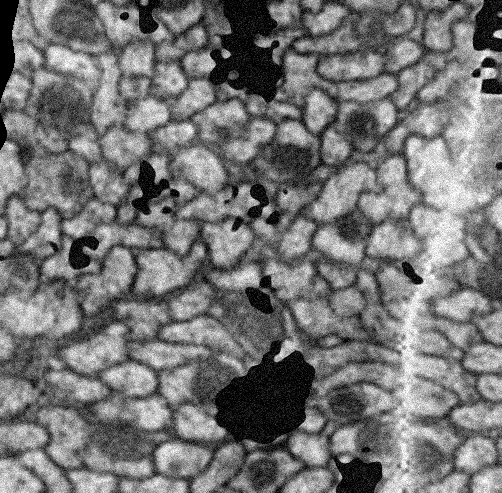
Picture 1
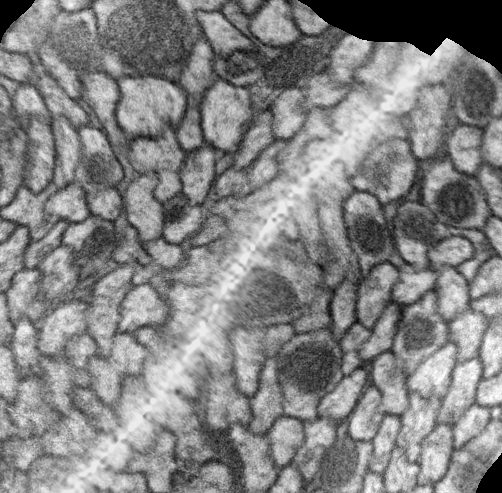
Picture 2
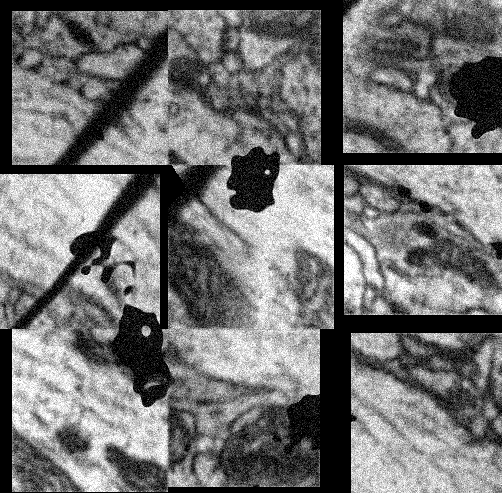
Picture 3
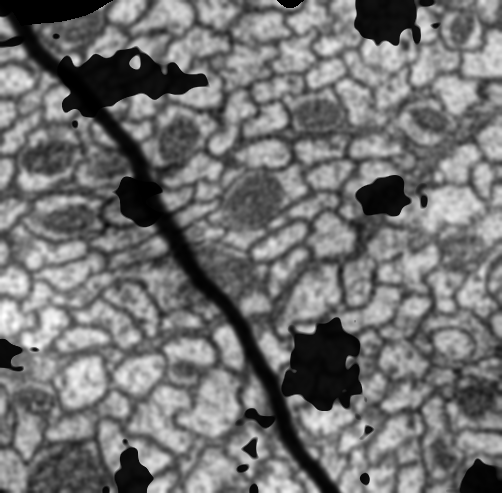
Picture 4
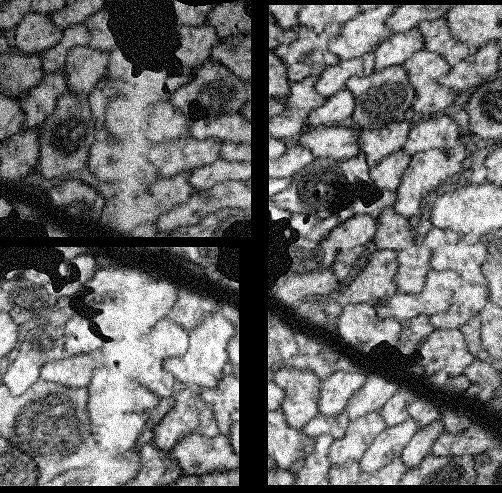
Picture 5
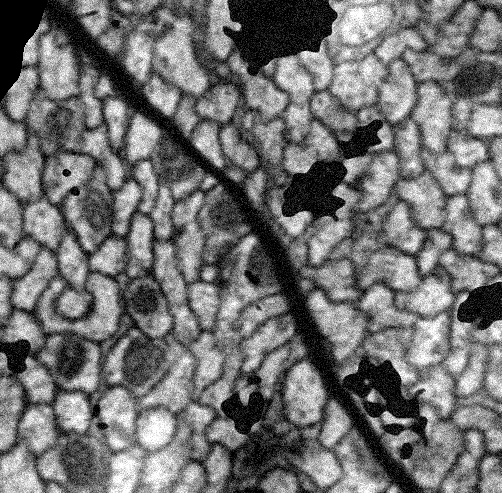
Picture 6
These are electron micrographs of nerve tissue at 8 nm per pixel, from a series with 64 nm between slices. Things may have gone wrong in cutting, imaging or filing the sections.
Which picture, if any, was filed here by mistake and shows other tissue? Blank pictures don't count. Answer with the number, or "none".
3

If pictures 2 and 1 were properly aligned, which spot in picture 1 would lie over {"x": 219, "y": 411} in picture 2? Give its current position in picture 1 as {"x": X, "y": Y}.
{"x": 130, "y": 311}

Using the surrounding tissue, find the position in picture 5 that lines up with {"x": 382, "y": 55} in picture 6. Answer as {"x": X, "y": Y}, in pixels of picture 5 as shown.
{"x": 472, "y": 367}

